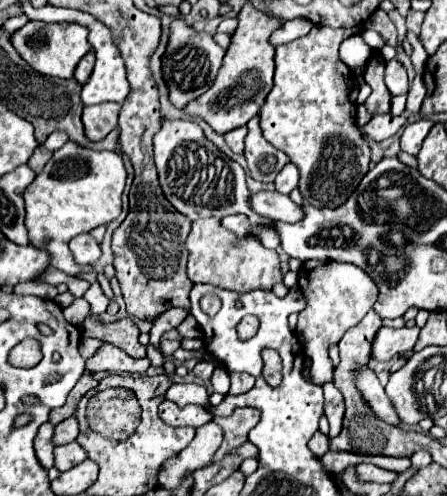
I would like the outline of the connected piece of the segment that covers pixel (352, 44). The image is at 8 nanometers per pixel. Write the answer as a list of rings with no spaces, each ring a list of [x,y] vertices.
[[[352,35],[342,41],[340,45],[340,61],[348,65],[348,69],[356,71],[362,65],[366,65],[372,49],[360,39],[360,35]]]

